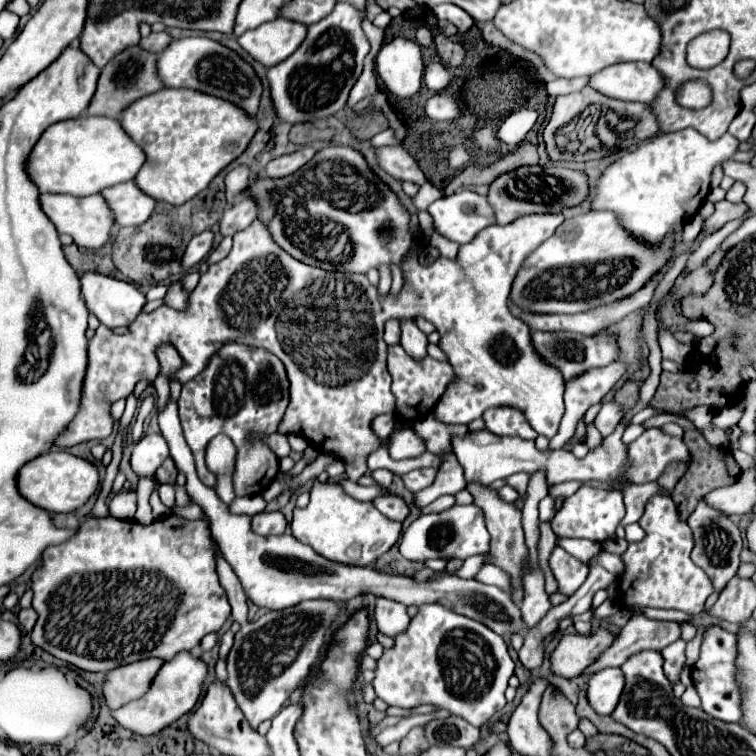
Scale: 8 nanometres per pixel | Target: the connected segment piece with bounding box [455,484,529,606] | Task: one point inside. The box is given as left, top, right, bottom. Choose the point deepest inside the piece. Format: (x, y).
(508, 551)

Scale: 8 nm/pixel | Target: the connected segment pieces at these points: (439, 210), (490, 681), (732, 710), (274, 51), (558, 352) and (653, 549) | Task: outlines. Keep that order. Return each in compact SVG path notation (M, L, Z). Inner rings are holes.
M469 190L435 200L427 212L433 218L433 228L457 244L467 244L481 228L495 222L487 198Z
M423 604L417 616L411 620L407 632L397 636L395 646L385 650L385 654L377 660L373 688L377 696L389 706L415 708L421 704L431 704L465 718L477 728L483 728L493 718L493 714L505 706L507 680L513 674L513 668L515 664L507 652L507 644L499 634L477 620L455 614L441 604Z
M711 626L705 634L701 656L691 668L691 680L701 698L701 708L709 716L719 718L723 722L739 722L741 718L741 698L735 686L735 656L737 656L735 644L737 644L735 634L725 632L719 626Z
M273 20L239 36L241 48L263 66L275 66L291 56L307 34L307 26L289 20Z
M531 330L531 344L547 364L553 368L559 368L563 372L563 380L573 380L575 376L581 376L585 370L591 370L595 366L607 366L619 356L619 344L615 334L595 334L595 336L583 336L567 330Z
M667 488L649 498L639 526L647 532L647 536L637 544L629 544L627 552L621 556L625 562L625 572L619 580L617 604L621 608L649 606L681 610L693 616L701 614L705 610L707 596L711 596L713 592L713 584L707 574L689 558L693 550L691 528L687 526L687 522L679 520L677 508Z

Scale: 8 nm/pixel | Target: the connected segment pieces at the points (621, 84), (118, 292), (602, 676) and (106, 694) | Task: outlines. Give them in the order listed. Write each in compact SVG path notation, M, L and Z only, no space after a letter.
M623 62L591 76L589 86L615 100L647 104L663 90L665 80L649 62Z
M85 272L81 278L81 296L107 328L129 326L145 306L145 294L133 284L115 280L97 272Z
M603 668L589 676L587 698L597 714L611 714L619 702L621 690L625 686L623 672L619 668Z
M147 658L135 664L125 664L123 668L115 668L107 672L103 682L103 698L111 710L121 708L123 704L141 698L147 690L163 660Z

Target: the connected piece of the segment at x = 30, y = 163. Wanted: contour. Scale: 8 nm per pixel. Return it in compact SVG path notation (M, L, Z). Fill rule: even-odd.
M79 116L67 122L57 122L43 132L27 158L27 176L31 176L41 192L91 196L103 188L133 180L143 160L143 150L131 142L119 120Z

